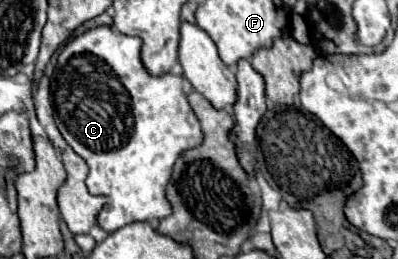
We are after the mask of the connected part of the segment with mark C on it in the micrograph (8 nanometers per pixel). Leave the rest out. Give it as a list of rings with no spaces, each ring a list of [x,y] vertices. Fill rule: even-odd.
[[[95,27],[71,39],[61,55],[51,79],[51,95],[57,117],[57,127],[69,147],[89,165],[87,189],[91,195],[103,195],[109,201],[103,205],[97,221],[113,233],[133,221],[163,219],[171,213],[165,199],[165,187],[171,179],[173,165],[187,149],[199,147],[203,141],[201,125],[183,93],[181,75],[151,75],[141,63],[141,39],[115,33],[111,27]]]

